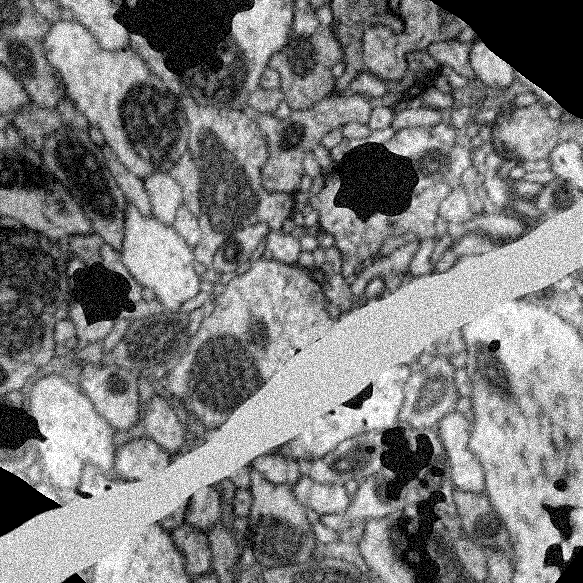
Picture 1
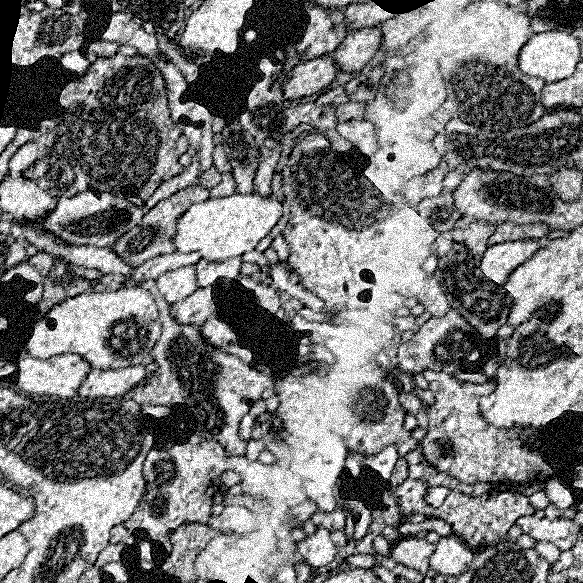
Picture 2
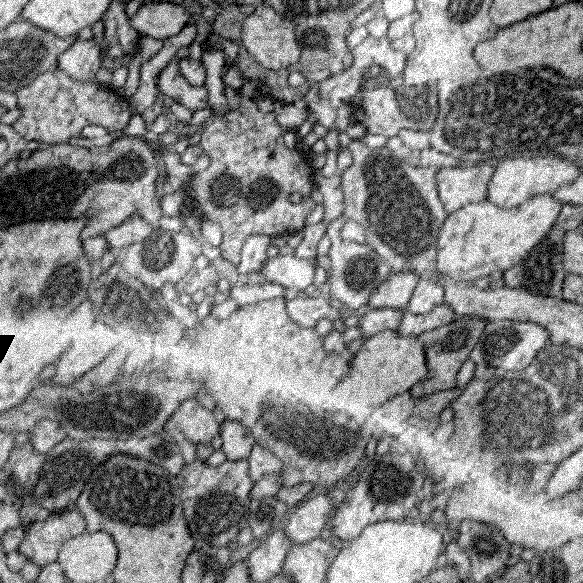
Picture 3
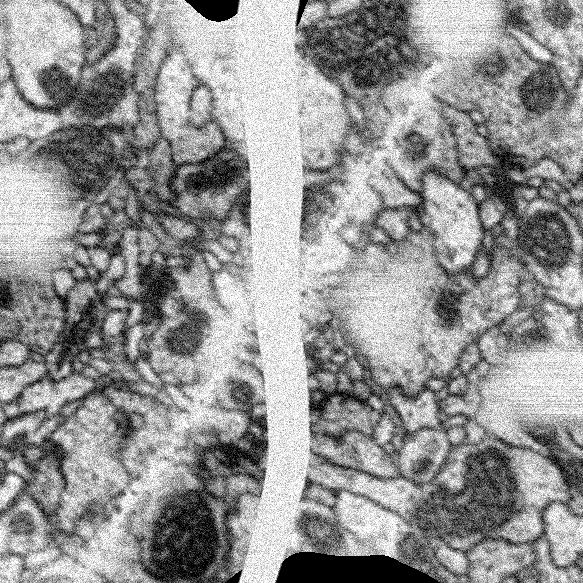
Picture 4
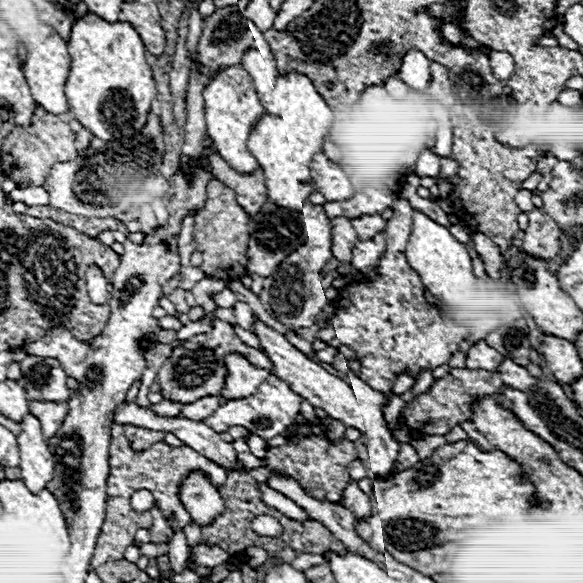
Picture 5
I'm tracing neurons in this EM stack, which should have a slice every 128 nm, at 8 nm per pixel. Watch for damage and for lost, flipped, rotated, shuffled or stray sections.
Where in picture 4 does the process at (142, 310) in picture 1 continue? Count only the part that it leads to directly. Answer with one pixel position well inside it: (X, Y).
(473, 150)

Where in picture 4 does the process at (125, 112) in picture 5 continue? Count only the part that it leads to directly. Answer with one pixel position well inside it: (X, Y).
(47, 45)

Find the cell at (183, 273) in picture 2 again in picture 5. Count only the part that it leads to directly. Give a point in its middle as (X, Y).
(333, 182)

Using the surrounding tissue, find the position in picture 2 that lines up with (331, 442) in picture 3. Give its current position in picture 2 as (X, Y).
(324, 162)

